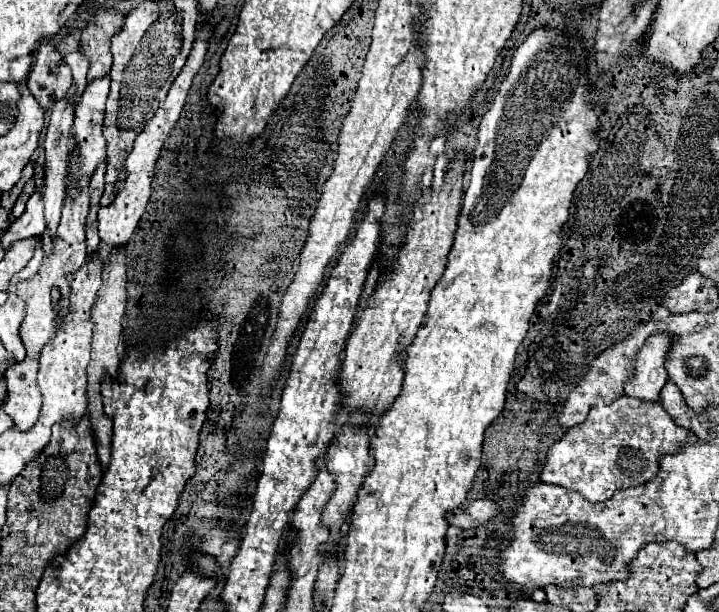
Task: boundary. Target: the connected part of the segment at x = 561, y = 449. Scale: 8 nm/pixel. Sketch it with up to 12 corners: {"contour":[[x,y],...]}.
{"contour":[[598,401],[542,481],[606,501],[698,437],[662,401]]}

